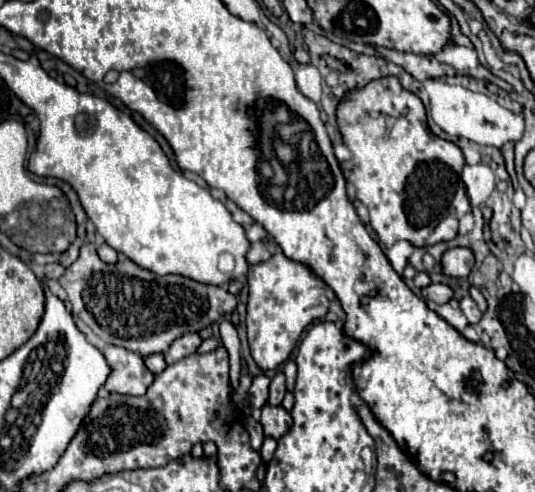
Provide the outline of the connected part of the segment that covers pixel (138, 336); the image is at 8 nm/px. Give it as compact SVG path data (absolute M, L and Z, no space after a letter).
M89 242L81 246L79 258L65 270L59 284L69 296L73 314L75 308L79 308L79 302L83 302L103 330L119 336L123 340L121 346L143 356L165 352L177 336L183 336L185 332L201 332L225 314L233 313L238 305L237 296L221 286L205 286L183 276L157 276L123 254L117 264L105 264Z

